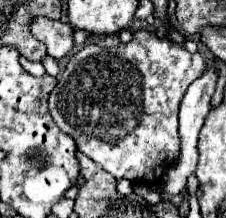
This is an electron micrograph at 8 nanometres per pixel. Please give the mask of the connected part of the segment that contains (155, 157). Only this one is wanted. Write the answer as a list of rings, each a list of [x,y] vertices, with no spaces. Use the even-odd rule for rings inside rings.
[[[146,29],[136,31],[132,41],[120,43],[118,47],[112,47],[112,49],[102,49],[102,47],[98,47],[98,45],[86,45],[84,49],[80,49],[76,55],[70,57],[68,65],[66,65],[64,71],[58,75],[58,85],[54,87],[54,91],[50,93],[50,99],[48,99],[48,103],[50,103],[50,115],[52,115],[54,123],[56,123],[64,133],[68,133],[68,135],[76,141],[80,153],[84,153],[86,157],[90,157],[94,163],[98,163],[104,171],[112,173],[116,179],[122,179],[122,177],[124,177],[124,179],[128,179],[128,181],[132,181],[132,183],[154,183],[154,181],[158,181],[158,179],[166,173],[168,167],[172,167],[172,165],[176,163],[176,157],[180,157],[178,107],[180,107],[180,101],[182,101],[182,97],[184,97],[188,85],[190,85],[194,79],[198,79],[204,69],[206,69],[206,63],[204,63],[204,59],[202,59],[200,53],[188,53],[184,47],[174,47],[174,43],[168,43],[166,37],[158,37],[154,31],[146,31]],[[74,97],[76,97],[76,103],[78,103],[78,105],[84,105],[84,107],[86,107],[86,117],[74,109]]]

